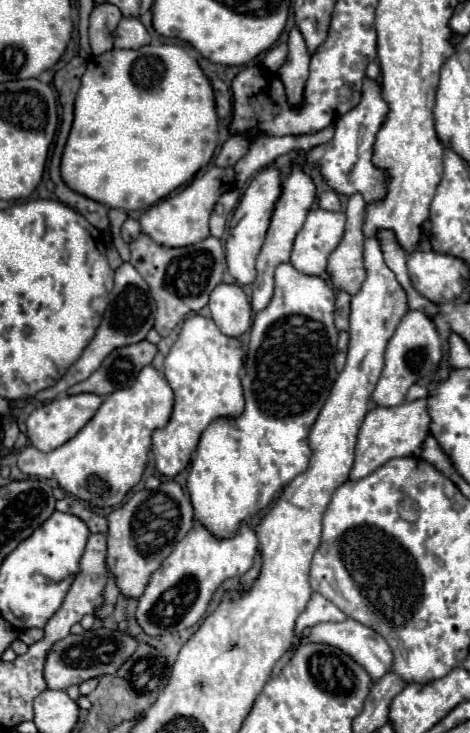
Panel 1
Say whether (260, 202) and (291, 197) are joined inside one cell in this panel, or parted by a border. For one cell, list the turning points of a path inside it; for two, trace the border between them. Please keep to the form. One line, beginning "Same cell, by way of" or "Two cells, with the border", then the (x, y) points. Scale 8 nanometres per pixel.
Two cells, with the border (254, 282), (257, 277), (256, 259), (266, 240), (276, 203), (282, 194), (284, 178)

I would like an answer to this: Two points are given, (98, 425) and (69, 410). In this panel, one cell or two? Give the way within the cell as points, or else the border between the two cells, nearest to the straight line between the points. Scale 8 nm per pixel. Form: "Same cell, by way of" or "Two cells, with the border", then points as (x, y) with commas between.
Two cells, with the border (57, 449), (64, 445), (66, 441), (70, 441), (72, 437), (75, 437), (78, 431), (94, 417), (102, 404), (103, 398)

